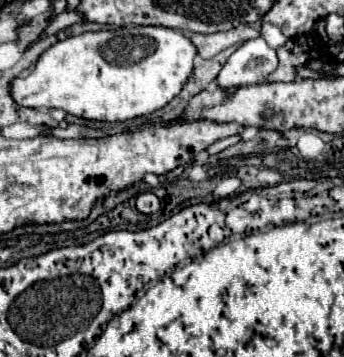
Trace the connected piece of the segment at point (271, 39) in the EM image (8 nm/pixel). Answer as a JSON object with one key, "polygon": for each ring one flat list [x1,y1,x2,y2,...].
{"polygon":[[263,23,263,27,261,27,261,37,263,37,273,49,281,47,281,45,287,41,287,37,281,33,281,29,277,29,277,25,271,25,271,23]]}

